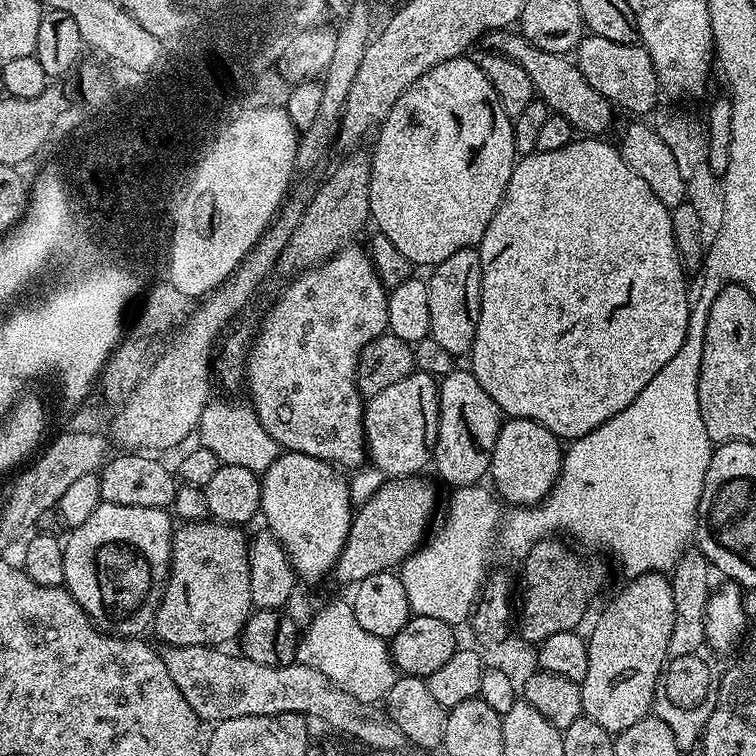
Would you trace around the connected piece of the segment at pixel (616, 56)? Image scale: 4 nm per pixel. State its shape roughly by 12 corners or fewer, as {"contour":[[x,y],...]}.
{"contour":[[586,34],[582,78],[617,109],[648,114],[661,99],[639,43]]}

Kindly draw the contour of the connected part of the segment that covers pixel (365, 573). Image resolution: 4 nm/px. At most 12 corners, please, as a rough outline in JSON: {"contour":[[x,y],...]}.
{"contour":[[385,479],[355,509],[338,583],[399,569],[424,543],[436,488]]}

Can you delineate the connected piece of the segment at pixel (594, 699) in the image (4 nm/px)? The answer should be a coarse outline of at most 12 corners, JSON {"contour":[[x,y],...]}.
{"contour":[[667,575],[627,583],[587,633],[583,715],[652,712],[674,630]]}

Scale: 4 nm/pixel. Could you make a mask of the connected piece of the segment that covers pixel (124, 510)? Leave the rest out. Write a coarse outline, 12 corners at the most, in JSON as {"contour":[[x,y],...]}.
{"contour":[[114,506],[71,529],[63,587],[102,632],[153,627],[174,520]]}

